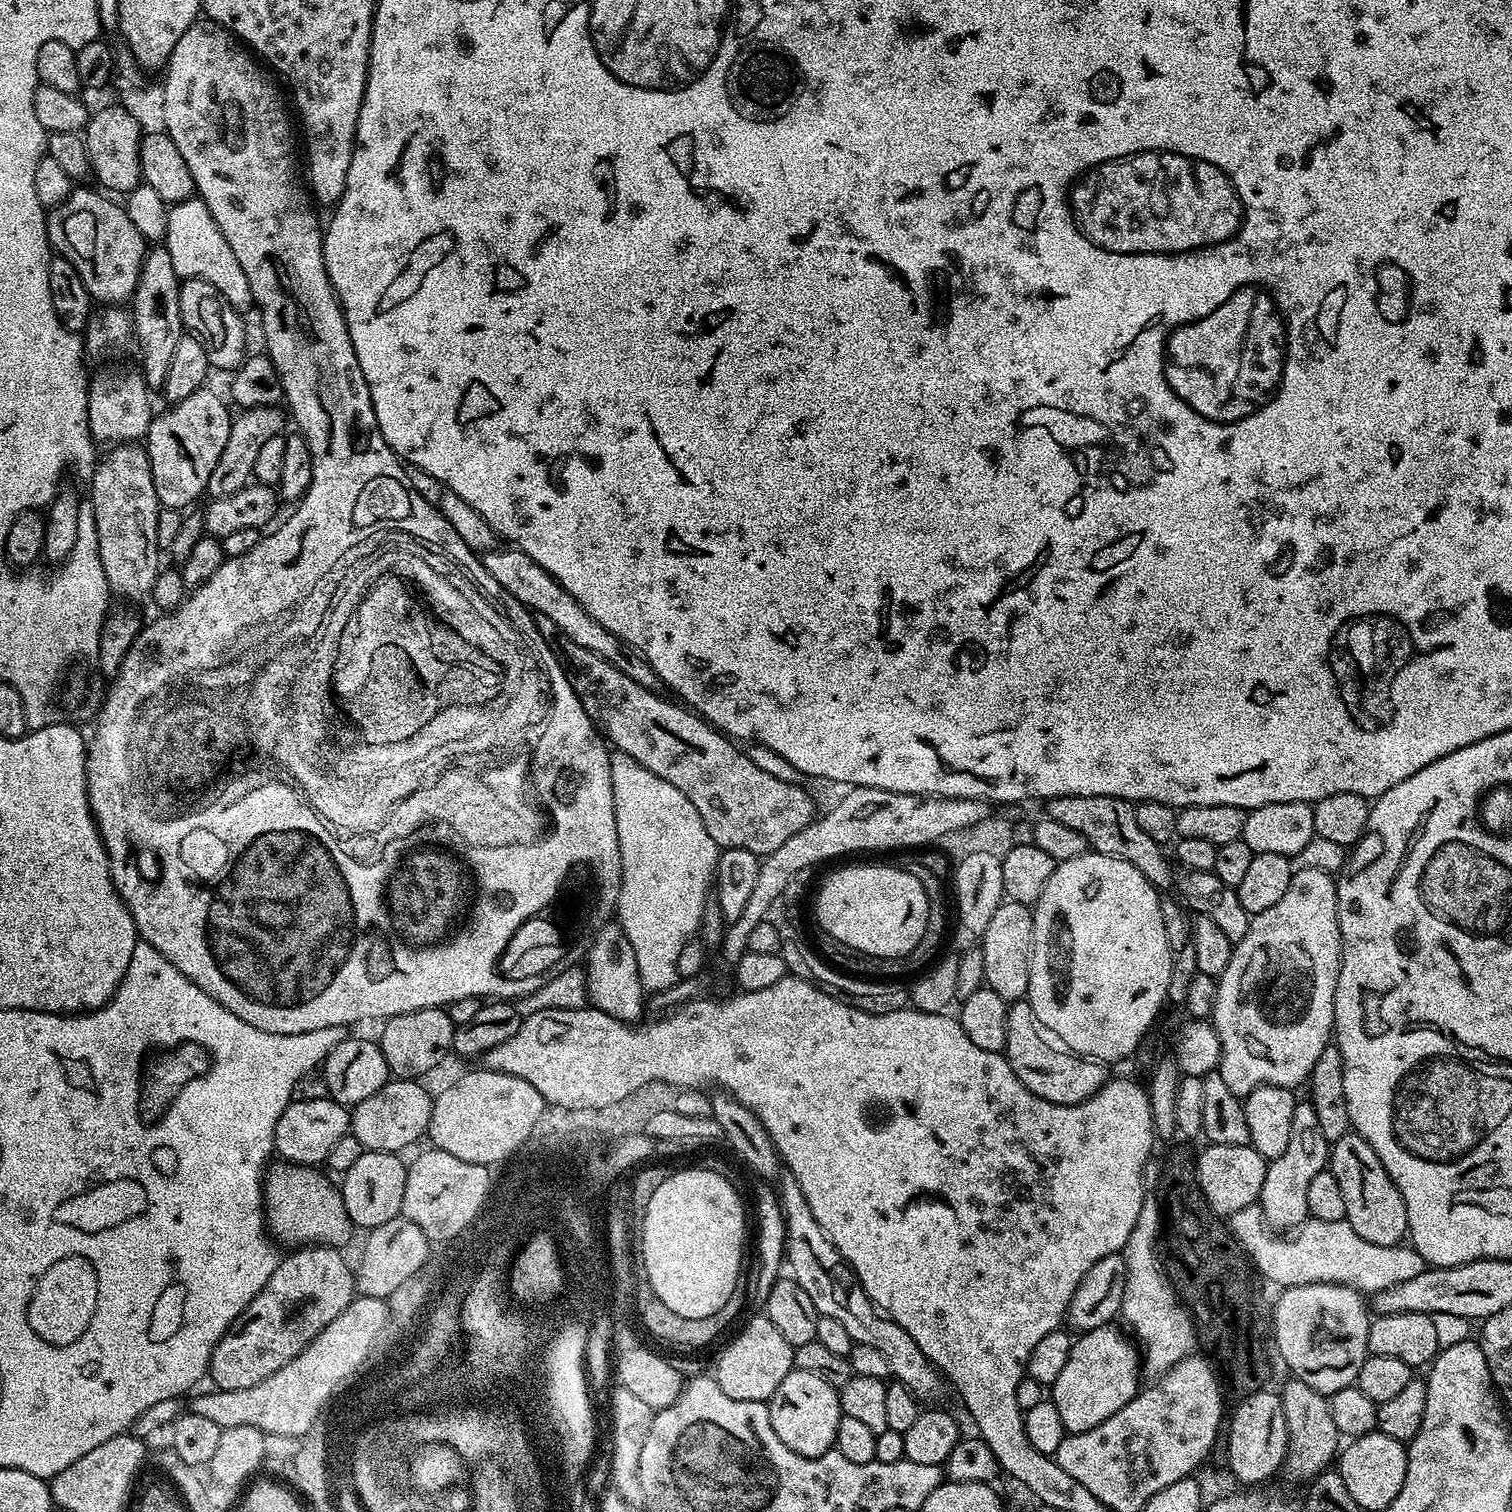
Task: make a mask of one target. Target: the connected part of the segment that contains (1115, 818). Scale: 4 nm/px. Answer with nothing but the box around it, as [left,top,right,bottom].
[1045,795,1175,890]

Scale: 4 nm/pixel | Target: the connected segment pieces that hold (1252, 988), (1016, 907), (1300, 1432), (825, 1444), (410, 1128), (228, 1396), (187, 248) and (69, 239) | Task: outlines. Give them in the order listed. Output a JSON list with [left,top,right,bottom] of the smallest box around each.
[[1210,870,1340,1098],[978,899,1034,1002],[1279,1378,1342,1482],[766,1370,842,1456],[350,1078,433,1152],[190,1295,387,1438],[164,198,255,314],[47,186,146,306]]

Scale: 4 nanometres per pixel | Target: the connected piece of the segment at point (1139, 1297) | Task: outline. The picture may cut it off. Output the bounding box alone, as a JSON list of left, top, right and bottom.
[1120,1191,1197,1374]

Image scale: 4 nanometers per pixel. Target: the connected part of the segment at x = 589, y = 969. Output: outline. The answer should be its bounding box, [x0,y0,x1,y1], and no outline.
[586,923,646,1022]

